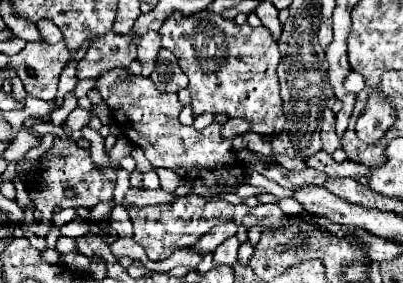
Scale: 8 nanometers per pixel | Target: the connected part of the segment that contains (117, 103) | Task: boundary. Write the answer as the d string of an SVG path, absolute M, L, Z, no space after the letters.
M113 68L97 76L95 88L103 102L109 106L113 120L119 124L123 136L139 146L153 168L175 170L181 178L191 180L193 192L203 198L219 198L219 194L235 192L237 186L245 184L245 164L233 152L231 140L223 138L221 124L213 122L205 130L183 126L179 122L181 102L177 94L159 92L149 78L129 76L129 70Z

